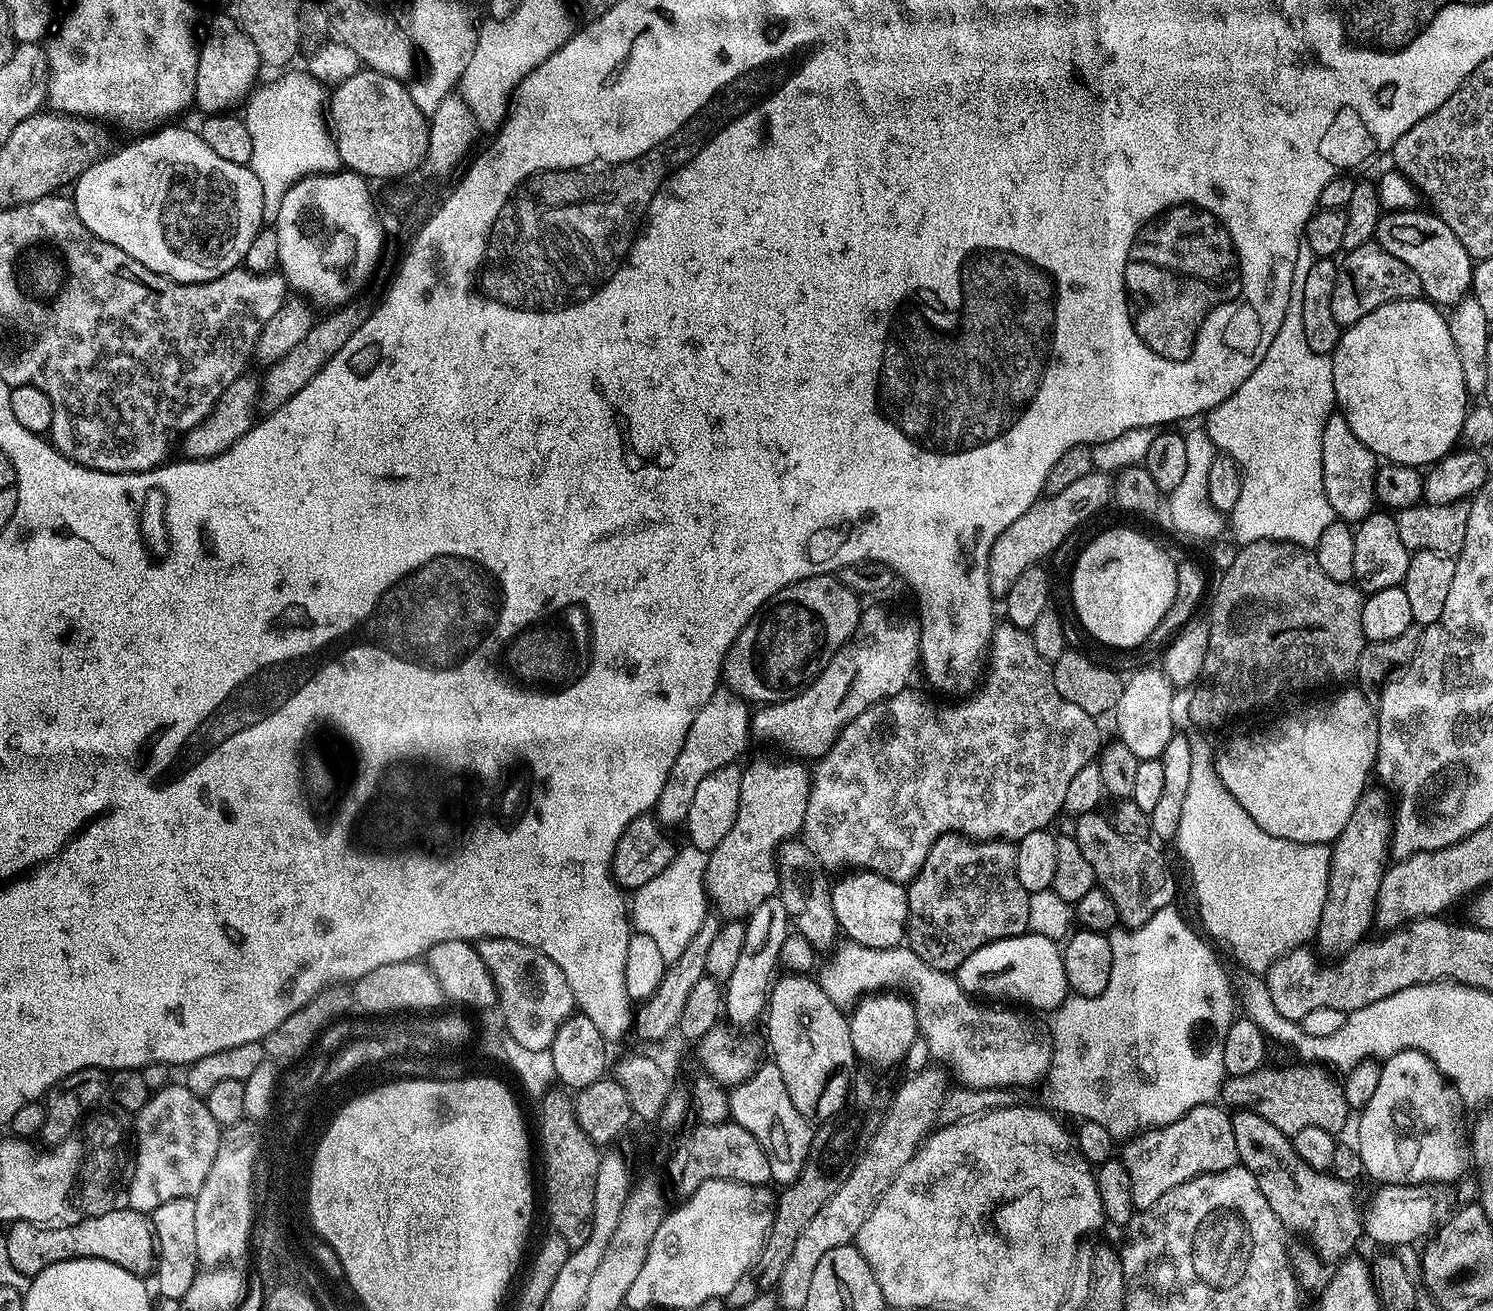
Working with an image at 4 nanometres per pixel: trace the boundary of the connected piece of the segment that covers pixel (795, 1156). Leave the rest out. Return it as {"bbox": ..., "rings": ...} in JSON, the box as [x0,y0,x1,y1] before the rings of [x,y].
{"bbox":[728,1063,814,1186],"rings":[[[761,1063],[750,1079],[743,1080],[729,1091],[728,1101],[731,1119],[738,1126],[750,1130],[750,1134],[758,1138],[762,1150],[766,1150],[766,1158],[770,1158],[772,1180],[780,1183],[780,1186],[795,1182],[798,1174],[802,1174],[802,1166],[806,1166],[814,1128],[808,1119],[798,1114],[798,1106],[790,1102],[786,1082],[782,1082],[782,1070],[778,1070],[774,1063]]]}

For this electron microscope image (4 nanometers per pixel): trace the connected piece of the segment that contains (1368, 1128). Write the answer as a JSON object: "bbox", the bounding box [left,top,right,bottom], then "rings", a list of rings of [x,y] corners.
{"bbox":[1354,1050,1470,1186],"rings":[[[1402,1050],[1398,1054],[1387,1057],[1380,1065],[1378,1087],[1370,1102],[1359,1109],[1360,1125],[1356,1128],[1354,1147],[1360,1153],[1365,1173],[1386,1184],[1414,1184],[1417,1186],[1433,1186],[1432,1184],[1448,1184],[1456,1180],[1470,1168],[1470,1128],[1464,1125],[1464,1099],[1457,1094],[1456,1087],[1418,1050]]]}

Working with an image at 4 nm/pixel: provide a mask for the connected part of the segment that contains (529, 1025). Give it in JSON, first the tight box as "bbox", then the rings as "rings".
{"bbox":[476,937,574,1050],"rings":[[[486,937],[476,944],[486,970],[491,974],[498,997],[498,1009],[504,1015],[507,1035],[531,1050],[551,1049],[554,1034],[566,1017],[573,1015],[574,1001],[566,974],[546,958],[540,949],[531,948],[510,938]]]}

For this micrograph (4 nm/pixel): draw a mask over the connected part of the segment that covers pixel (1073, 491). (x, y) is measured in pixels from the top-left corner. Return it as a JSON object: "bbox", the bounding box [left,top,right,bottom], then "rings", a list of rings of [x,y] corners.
{"bbox":[988,470,1114,598],"rings":[[[1094,470],[1082,478],[1077,478],[1066,490],[1053,496],[1045,495],[1036,500],[1022,518],[1010,522],[1006,530],[994,542],[988,559],[988,582],[993,597],[1002,598],[1014,586],[1018,574],[1022,570],[1039,565],[1043,556],[1048,556],[1079,524],[1084,524],[1095,512],[1103,510],[1112,500],[1112,486],[1114,480],[1111,475],[1100,470]]]}

